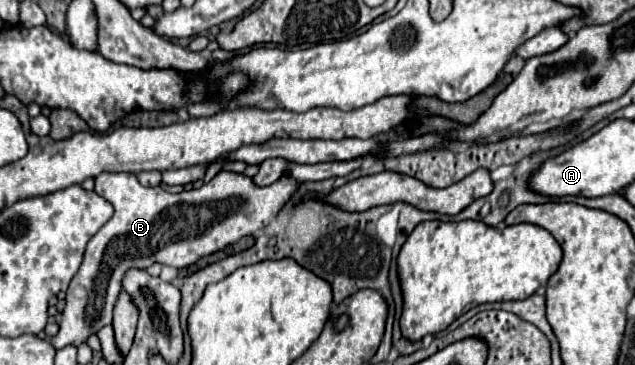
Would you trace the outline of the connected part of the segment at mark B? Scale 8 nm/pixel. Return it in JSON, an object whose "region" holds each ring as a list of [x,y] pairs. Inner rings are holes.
{"region":[[[221,170],[209,184],[179,194],[171,194],[161,186],[145,188],[137,182],[135,174],[99,174],[95,178],[95,192],[111,202],[115,212],[85,248],[81,268],[67,288],[67,306],[59,334],[51,338],[51,344],[55,348],[81,344],[91,332],[111,324],[111,310],[129,268],[143,270],[155,262],[187,268],[199,258],[265,228],[297,188],[299,184],[287,172],[271,186],[257,186],[245,174]]]}

